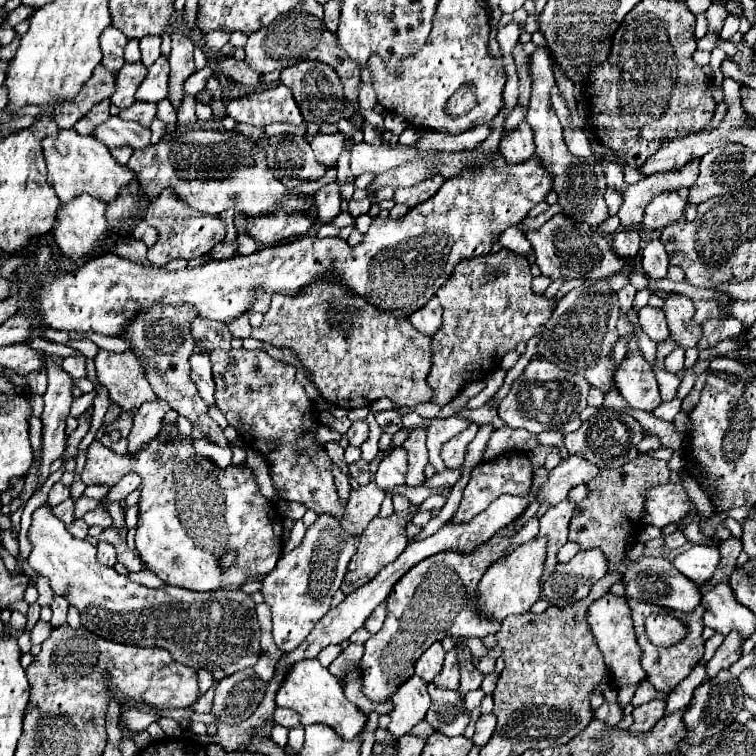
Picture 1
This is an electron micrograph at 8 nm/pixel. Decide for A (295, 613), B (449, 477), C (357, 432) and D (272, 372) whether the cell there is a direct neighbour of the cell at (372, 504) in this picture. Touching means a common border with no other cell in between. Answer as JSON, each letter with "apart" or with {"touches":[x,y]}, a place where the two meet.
{"A":{"touches":[344,529]},"B":"apart","C":"apart","D":{"touches":[343,513]}}

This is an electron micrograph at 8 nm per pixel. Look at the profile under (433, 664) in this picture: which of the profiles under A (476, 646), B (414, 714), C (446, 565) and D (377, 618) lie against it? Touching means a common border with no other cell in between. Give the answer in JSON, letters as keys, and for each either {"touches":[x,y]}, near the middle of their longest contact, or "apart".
{"A":"apart","B":{"touches":[421,678]},"C":{"touches":[422,654]},"D":"apart"}

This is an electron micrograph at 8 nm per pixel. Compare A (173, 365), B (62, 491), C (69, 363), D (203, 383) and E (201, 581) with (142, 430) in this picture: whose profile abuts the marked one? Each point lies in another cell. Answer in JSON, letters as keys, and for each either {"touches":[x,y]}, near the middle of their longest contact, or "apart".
{"A":{"touches":[165,401]},"B":"apart","C":"apart","D":"apart","E":{"touches":[144,446]}}

